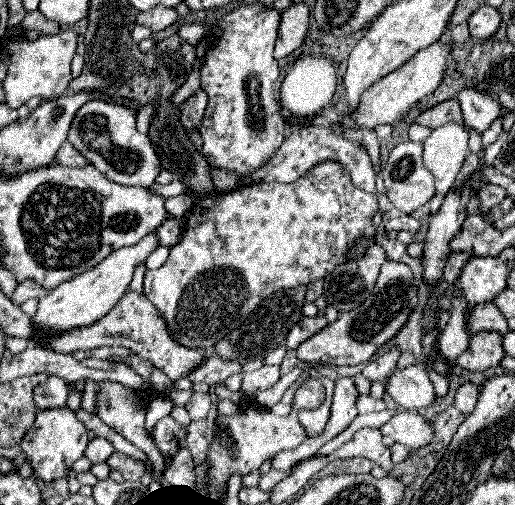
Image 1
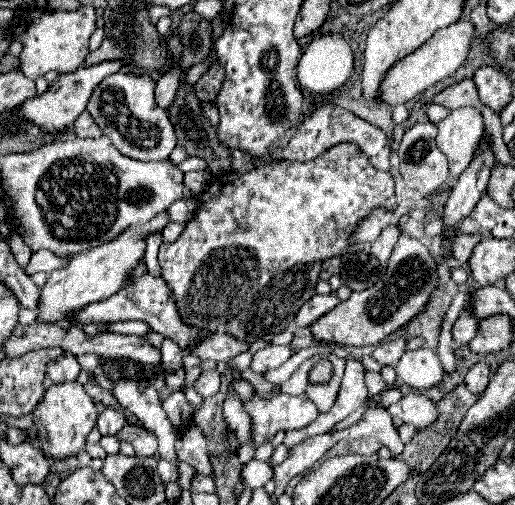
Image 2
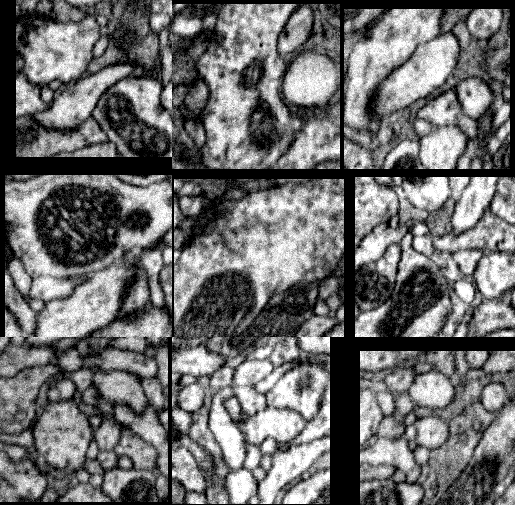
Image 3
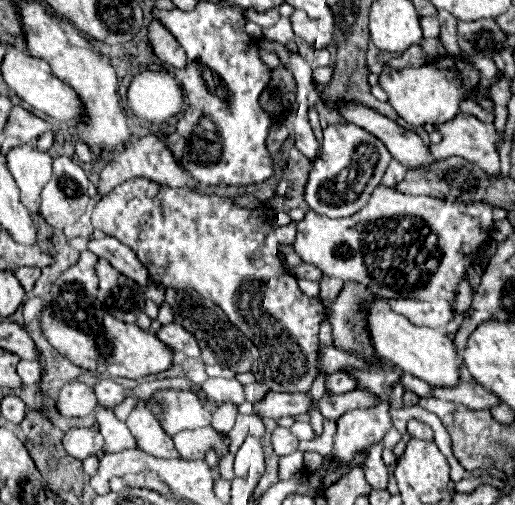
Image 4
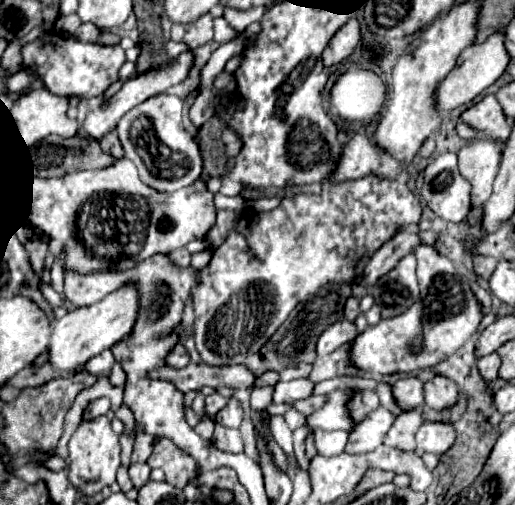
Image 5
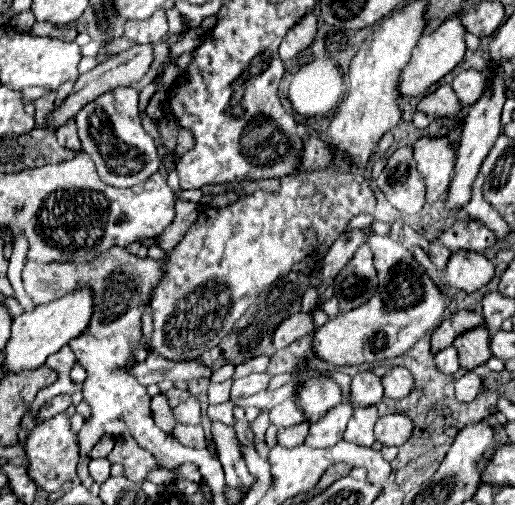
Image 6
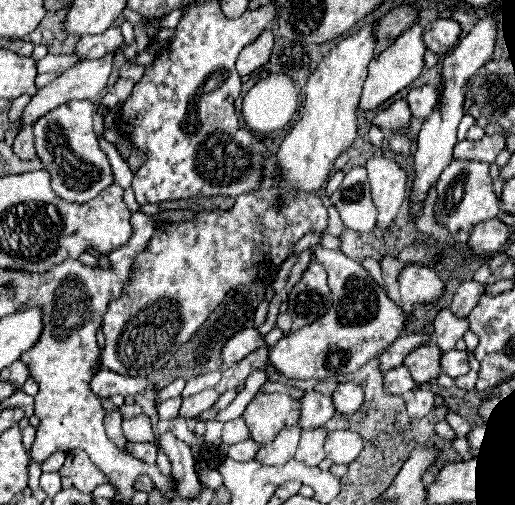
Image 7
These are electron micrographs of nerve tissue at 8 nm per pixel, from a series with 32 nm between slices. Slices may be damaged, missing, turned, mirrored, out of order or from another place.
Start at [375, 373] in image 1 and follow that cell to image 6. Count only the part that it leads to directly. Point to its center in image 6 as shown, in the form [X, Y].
[366, 390]

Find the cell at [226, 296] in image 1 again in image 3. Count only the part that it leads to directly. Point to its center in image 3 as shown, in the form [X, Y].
[243, 251]

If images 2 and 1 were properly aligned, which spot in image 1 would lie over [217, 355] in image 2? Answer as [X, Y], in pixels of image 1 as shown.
[205, 378]

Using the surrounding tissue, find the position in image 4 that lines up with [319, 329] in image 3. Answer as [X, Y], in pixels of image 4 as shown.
[168, 338]

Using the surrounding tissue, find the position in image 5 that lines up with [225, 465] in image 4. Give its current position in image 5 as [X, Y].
[296, 464]

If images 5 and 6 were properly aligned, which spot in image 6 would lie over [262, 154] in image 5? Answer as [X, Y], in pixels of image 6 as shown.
[219, 148]

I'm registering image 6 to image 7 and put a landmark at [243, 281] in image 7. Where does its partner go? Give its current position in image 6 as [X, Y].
[289, 265]

